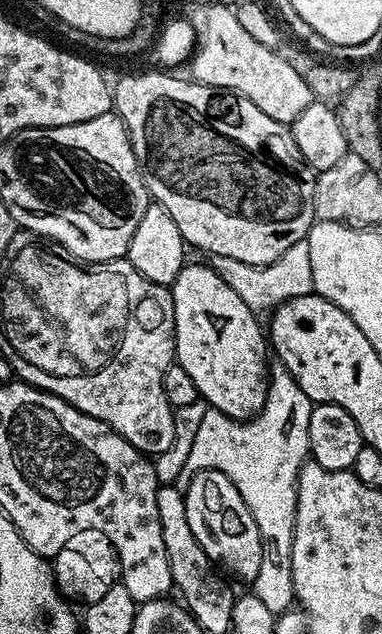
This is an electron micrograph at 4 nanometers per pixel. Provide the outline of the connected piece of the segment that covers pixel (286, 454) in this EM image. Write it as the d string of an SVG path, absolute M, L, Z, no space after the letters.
M277 361L269 368L269 388L263 401L263 409L252 419L232 419L227 413L219 413L219 409L210 407L202 398L191 401L191 405L179 405L173 409L175 421L175 441L171 441L171 449L167 453L153 459L153 468L157 474L157 482L161 485L173 485L177 478L186 472L221 471L239 489L239 497L251 509L251 517L255 517L255 525L259 525L259 537L263 545L263 559L259 561L259 573L251 580L252 594L267 605L274 613L290 610L294 606L293 578L291 577L291 545L295 529L295 501L297 500L297 472L310 458L307 429L311 425L311 413L314 403L299 389L295 377L287 368Z

